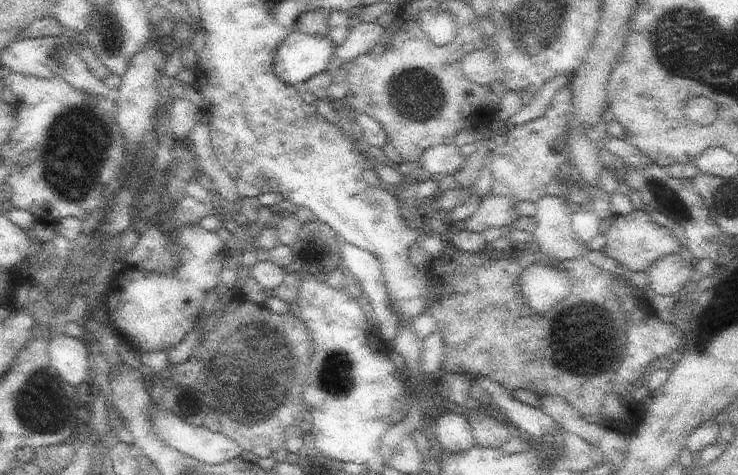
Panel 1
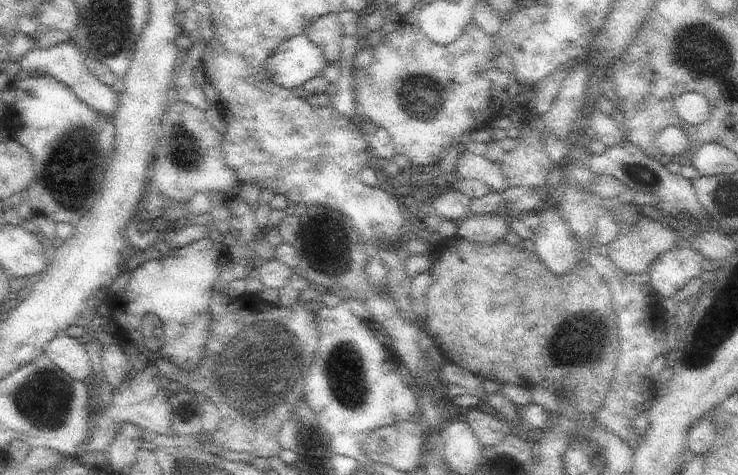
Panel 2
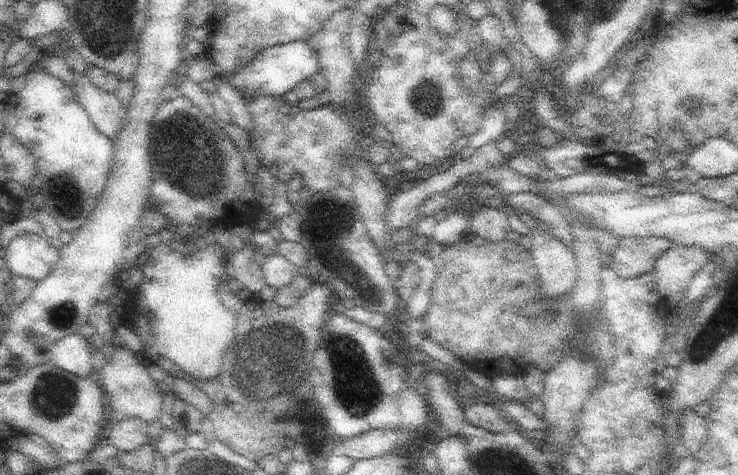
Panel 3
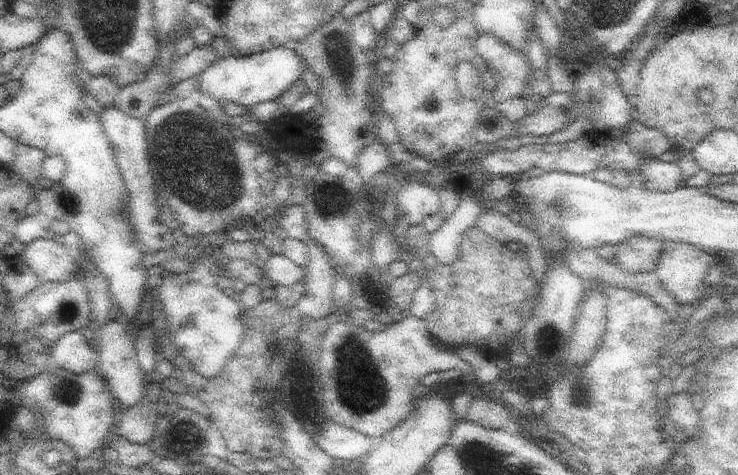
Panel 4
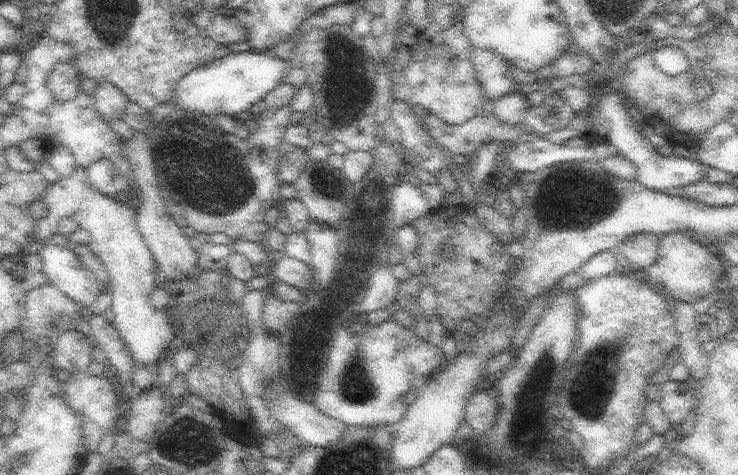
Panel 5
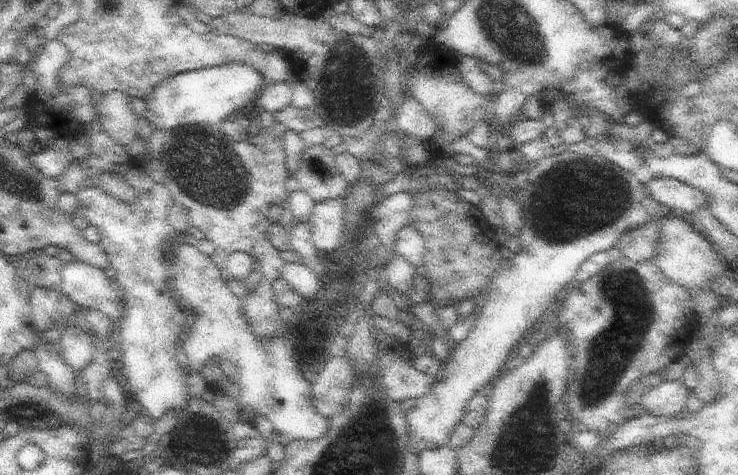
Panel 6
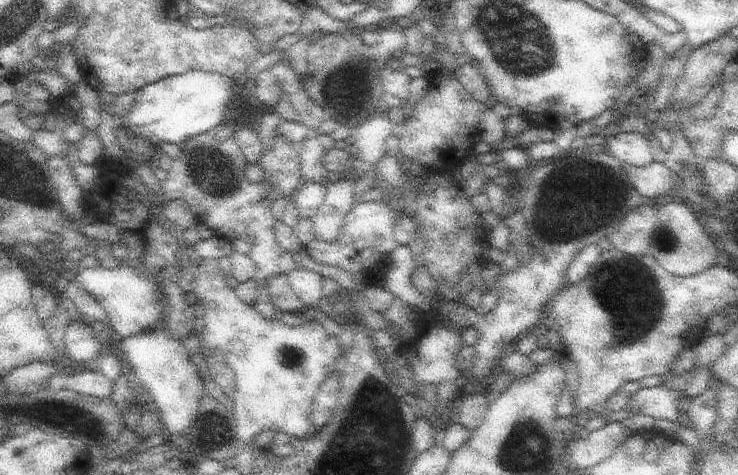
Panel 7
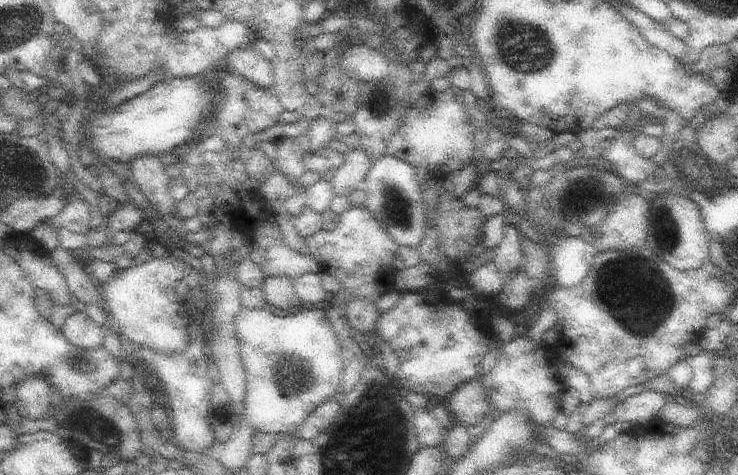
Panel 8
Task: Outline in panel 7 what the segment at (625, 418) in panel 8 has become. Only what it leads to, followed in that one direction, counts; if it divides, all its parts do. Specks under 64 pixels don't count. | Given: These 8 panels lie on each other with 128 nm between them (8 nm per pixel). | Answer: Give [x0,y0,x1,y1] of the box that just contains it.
[627,385,685,421]

